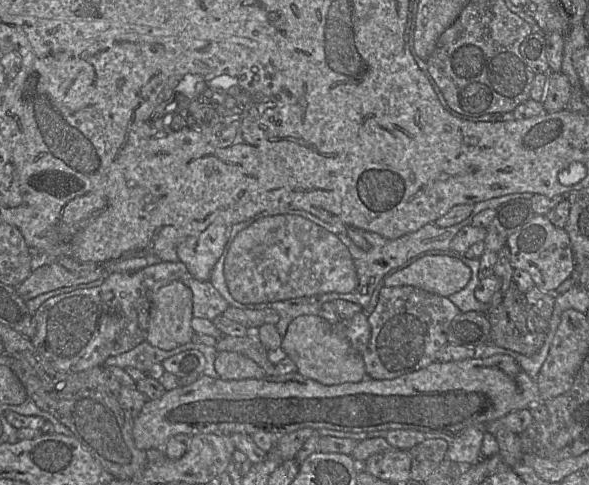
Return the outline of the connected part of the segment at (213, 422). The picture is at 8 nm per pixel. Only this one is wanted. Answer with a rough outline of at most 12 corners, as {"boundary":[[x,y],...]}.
{"boundary":[[510,356],[324,385],[197,381],[134,418],[176,434],[416,430],[460,436],[542,402]]}

